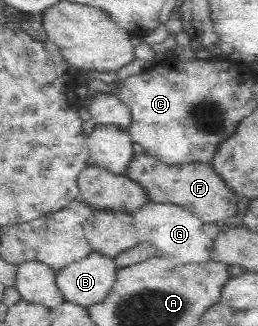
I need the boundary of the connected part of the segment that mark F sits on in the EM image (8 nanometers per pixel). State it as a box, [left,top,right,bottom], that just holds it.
[124,153,238,223]

